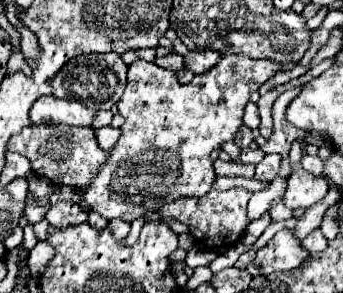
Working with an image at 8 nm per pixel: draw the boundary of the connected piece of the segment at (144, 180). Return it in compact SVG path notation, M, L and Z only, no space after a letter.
M227 54L209 72L195 76L189 84L181 84L175 72L159 68L155 62L133 62L127 72L125 92L117 102L119 114L125 118L125 124L121 126L123 136L115 144L109 160L101 166L97 180L93 180L93 184L85 190L83 200L93 212L99 212L107 220L121 218L125 222L133 222L145 212L157 212L161 204L173 202L175 198L203 196L217 176L213 170L211 152L235 138L243 126L243 110L251 94L257 92L271 76L275 76L275 72L291 70L297 64L299 62L279 64L263 58L255 60L245 54Z

